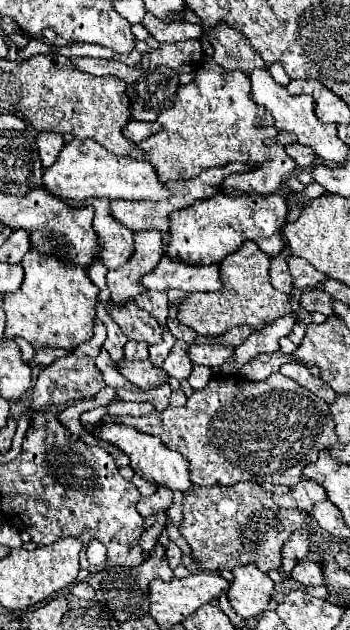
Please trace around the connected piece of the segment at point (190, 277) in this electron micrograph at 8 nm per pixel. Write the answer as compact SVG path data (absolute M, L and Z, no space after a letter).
M162 254L154 272L142 278L142 286L146 290L166 292L170 288L178 288L184 292L214 292L222 288L218 264L210 266L190 266L186 262L170 262L166 254Z

